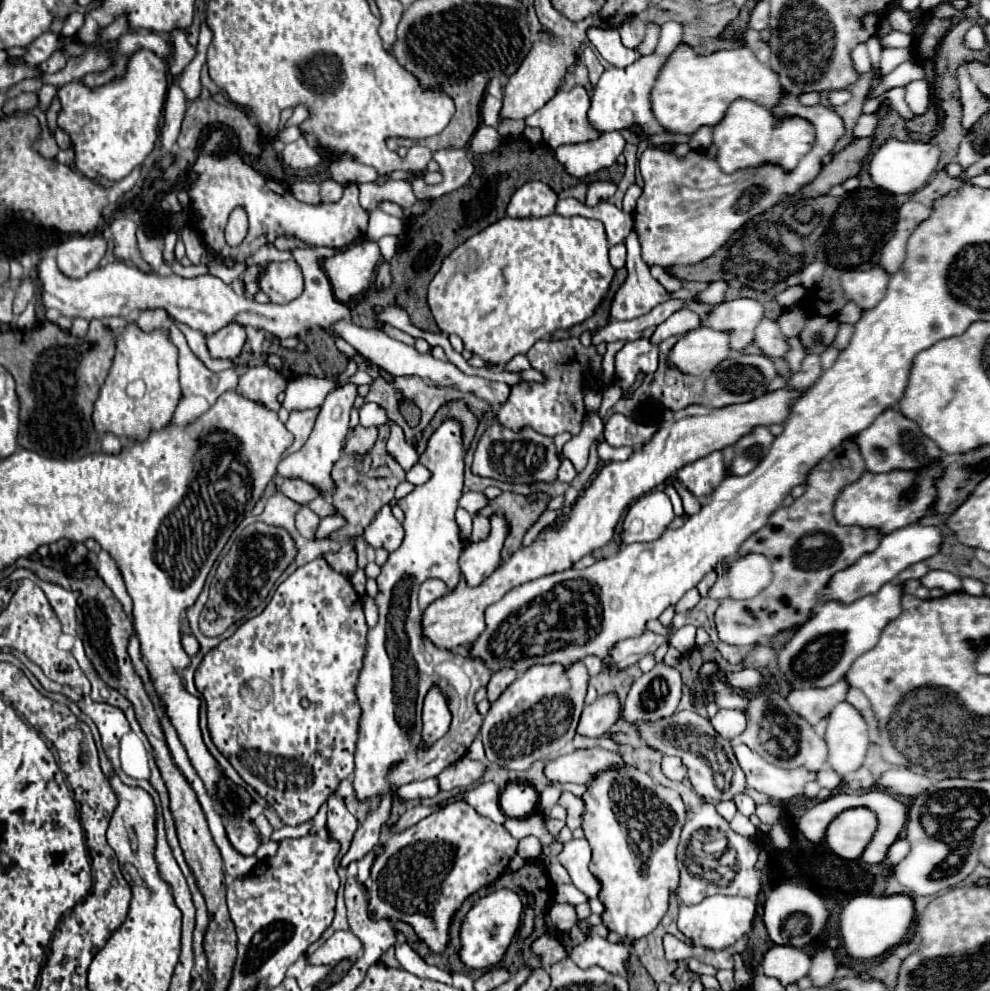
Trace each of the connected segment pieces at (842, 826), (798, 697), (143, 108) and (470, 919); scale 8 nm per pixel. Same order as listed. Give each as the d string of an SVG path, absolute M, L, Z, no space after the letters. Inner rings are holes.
M856 807L842 811L826 829L826 845L844 859L858 859L876 831L876 815Z
M840 679L838 683L826 689L808 689L808 691L792 691L786 701L792 711L804 717L810 725L816 725L822 717L826 717L840 701L844 701L848 689L848 681Z
M140 49L134 53L134 57L128 63L128 73L122 81L114 81L94 91L86 89L80 81L72 81L60 87L58 97L62 101L62 111L58 115L58 125L70 133L72 147L76 151L76 169L88 179L108 177L112 181L120 181L122 177L130 175L130 171L138 167L144 161L144 157L154 149L156 125L160 123L166 93L168 93L166 63L160 61L160 57L156 57L156 53L148 49Z
M500 889L500 891L492 893L490 897L481 898L467 913L466 921L460 931L460 939L462 939L460 959L462 959L462 963L472 969L498 965L506 947L510 945L512 937L518 931L522 911L524 911L524 905L522 905L520 897L510 889Z

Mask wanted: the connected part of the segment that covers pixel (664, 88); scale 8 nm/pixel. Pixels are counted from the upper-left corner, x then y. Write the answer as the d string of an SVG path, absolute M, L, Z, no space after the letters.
M678 45L678 49L664 63L652 93L652 113L656 121L670 131L694 135L700 127L714 127L724 119L728 105L736 99L750 99L766 109L772 109L784 99L780 79L776 71L760 63L752 49L734 47L714 51L710 55L698 55L692 45Z

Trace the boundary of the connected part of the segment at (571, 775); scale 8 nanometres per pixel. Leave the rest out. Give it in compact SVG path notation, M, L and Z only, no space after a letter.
M600 747L592 749L576 749L568 755L560 755L546 765L546 777L552 781L572 781L572 783L592 783L596 773L604 773L604 769L622 769L624 757L618 751L608 751Z

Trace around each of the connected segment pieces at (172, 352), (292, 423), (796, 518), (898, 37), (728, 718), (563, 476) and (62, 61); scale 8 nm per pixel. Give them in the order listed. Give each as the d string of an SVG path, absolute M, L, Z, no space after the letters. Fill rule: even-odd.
M134 323L116 333L116 355L94 403L92 421L98 433L114 433L130 441L144 441L148 433L170 423L180 401L178 351L164 331L144 333Z
M318 409L290 411L290 417L288 417L288 421L286 421L286 429L294 435L294 443L292 443L292 447L286 451L286 455L298 451L298 449L304 445L304 441L308 439L308 435L310 435L310 431L312 431L314 421L316 421L316 413L318 413Z
M844 441L828 457L824 457L816 469L812 469L804 483L806 493L794 499L790 507L772 513L768 525L744 541L740 553L764 553L772 561L774 579L754 599L722 599L716 611L716 629L722 641L730 645L750 645L768 639L778 631L802 625L808 621L812 607L816 605L816 591L824 587L836 571L852 565L864 553L870 553L878 547L882 537L878 529L860 529L860 525L842 527L834 519L836 497L846 485L858 481L864 471L866 465L856 441ZM836 465L840 471L836 471Z
M890 31L880 41L882 41L884 49L888 49L888 47L906 47L908 45L908 35L900 33L900 31Z
M720 709L712 719L712 727L720 737L732 741L736 739L744 729L746 729L746 717L742 711L730 711L730 709Z
M564 459L558 470L557 478L562 482L571 483L575 475L576 471L572 463L568 459Z
M56 51L48 61L40 63L40 69L44 73L58 73L60 69L64 69L64 65L66 65L66 55L62 51Z

